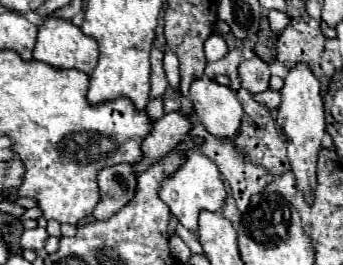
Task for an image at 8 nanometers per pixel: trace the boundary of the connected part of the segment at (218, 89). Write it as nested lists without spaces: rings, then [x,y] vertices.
[[[201,77],[193,79],[191,103],[199,121],[207,127],[209,133],[217,137],[235,137],[241,125],[243,107],[225,85],[219,85],[215,79]]]

